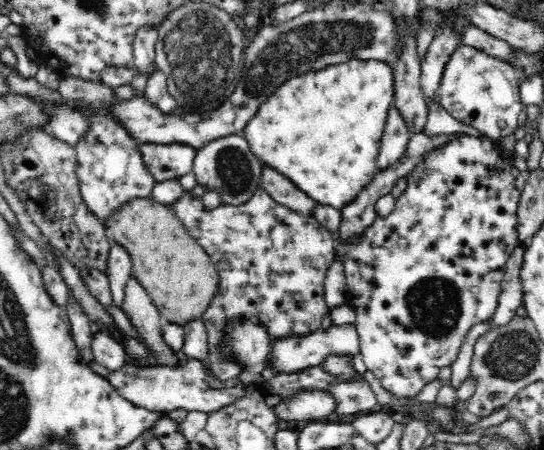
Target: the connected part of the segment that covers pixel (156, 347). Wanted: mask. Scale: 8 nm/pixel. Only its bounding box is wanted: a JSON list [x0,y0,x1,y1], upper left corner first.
[122,276,180,366]

